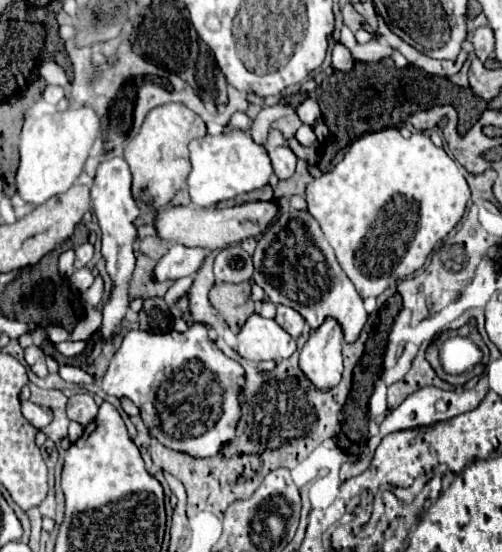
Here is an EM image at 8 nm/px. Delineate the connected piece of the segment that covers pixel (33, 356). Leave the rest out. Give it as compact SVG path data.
M30 345L26 351L24 351L24 359L26 363L32 367L32 371L38 375L38 377L46 377L48 371L46 371L46 361L44 361L44 351L38 347L38 345Z

